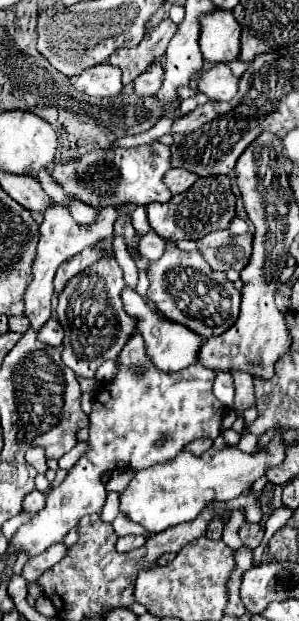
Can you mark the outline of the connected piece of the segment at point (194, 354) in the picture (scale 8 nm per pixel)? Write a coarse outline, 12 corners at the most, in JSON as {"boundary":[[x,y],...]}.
{"boundary":[[124,286],[126,314],[164,372],[198,360],[202,336],[150,310]]}

